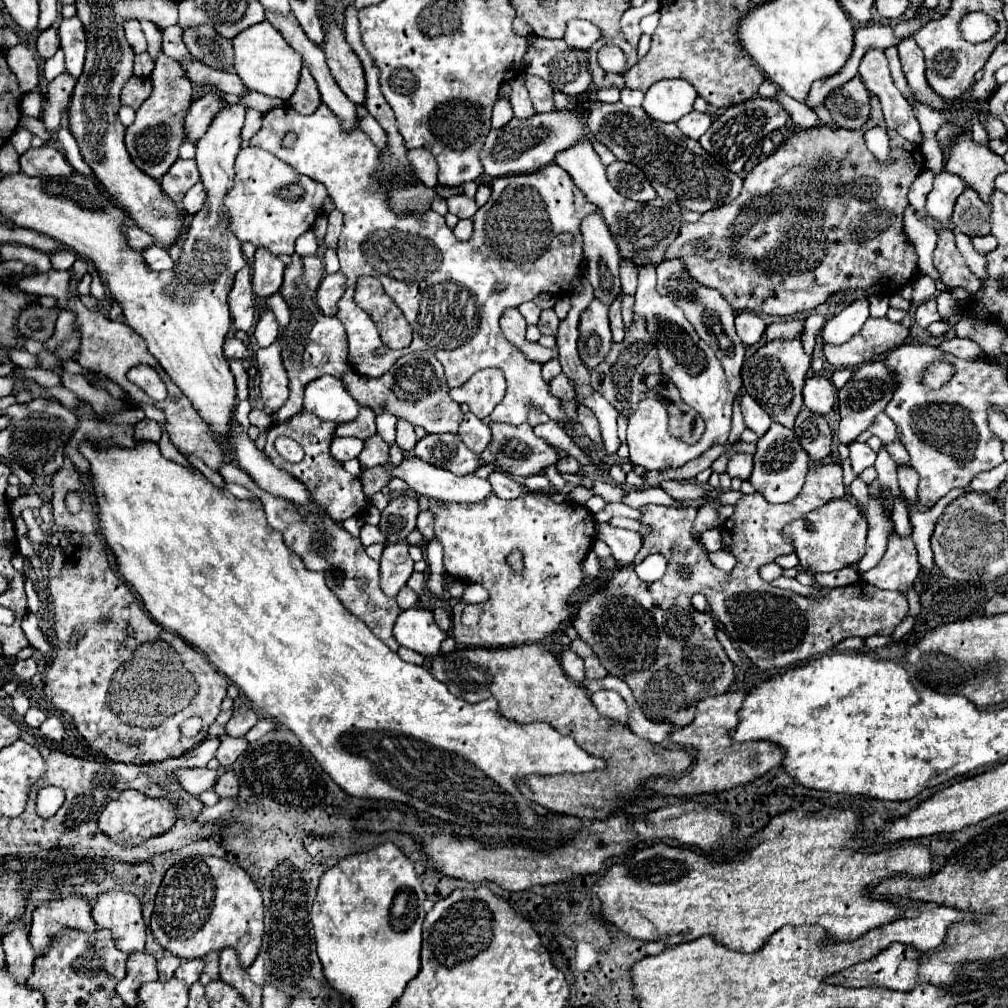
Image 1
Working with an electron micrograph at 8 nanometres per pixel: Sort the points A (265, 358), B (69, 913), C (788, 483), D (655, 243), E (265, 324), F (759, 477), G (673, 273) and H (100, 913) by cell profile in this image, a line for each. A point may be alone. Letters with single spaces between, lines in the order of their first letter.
A
B
C F
D
E
G
H

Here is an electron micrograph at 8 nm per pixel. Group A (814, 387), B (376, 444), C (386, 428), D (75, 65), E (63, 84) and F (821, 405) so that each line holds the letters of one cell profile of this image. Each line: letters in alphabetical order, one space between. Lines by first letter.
A F
B
C
D
E

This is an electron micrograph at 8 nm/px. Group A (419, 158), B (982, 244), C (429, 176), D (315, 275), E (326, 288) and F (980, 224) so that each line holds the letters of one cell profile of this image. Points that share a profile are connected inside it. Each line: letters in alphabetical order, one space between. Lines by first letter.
A C
B
D
E
F

